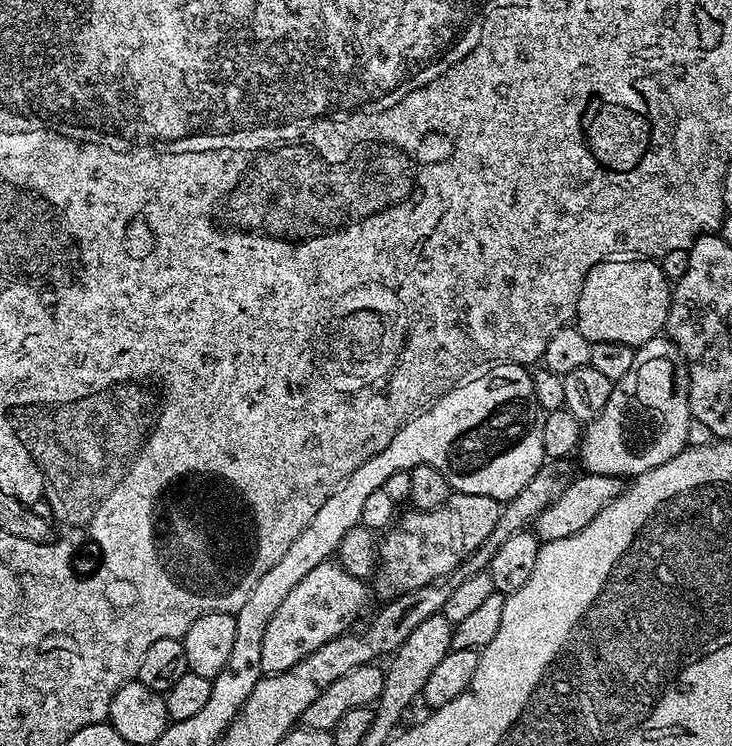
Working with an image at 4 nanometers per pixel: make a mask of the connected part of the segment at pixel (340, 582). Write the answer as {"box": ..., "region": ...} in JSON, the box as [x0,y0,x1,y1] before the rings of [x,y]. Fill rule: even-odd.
{"box":[262,563,368,673],"region":[[[339,563],[314,566],[314,570],[310,570],[310,574],[306,574],[290,594],[286,594],[282,606],[278,606],[274,618],[270,618],[270,626],[266,626],[266,635],[262,638],[264,673],[290,670],[290,666],[314,654],[318,646],[330,642],[335,636],[345,635],[368,604],[367,587],[365,581],[351,576]]]}

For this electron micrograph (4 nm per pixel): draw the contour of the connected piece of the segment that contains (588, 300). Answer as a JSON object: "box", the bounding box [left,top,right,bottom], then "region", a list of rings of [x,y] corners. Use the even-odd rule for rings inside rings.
{"box":[574,258,672,348],"region":[[[609,258],[603,260],[601,264],[595,264],[586,274],[586,278],[582,282],[582,290],[578,294],[578,302],[576,303],[576,314],[574,317],[574,327],[582,334],[582,338],[586,338],[591,345],[598,342],[622,342],[631,348],[639,348],[640,345],[650,342],[650,338],[661,335],[665,331],[668,322],[668,311],[672,305],[672,288],[670,282],[662,274],[659,263],[652,258]]]}

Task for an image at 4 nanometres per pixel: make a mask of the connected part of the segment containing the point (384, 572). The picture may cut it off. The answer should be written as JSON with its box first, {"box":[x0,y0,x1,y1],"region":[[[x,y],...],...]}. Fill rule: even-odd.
{"box":[374,492,501,598],"region":[[[453,492],[446,503],[434,510],[408,510],[381,535],[384,537],[379,537],[378,563],[374,569],[377,590],[384,598],[391,598],[449,576],[471,552],[486,542],[486,538],[490,538],[501,507],[501,501],[482,494]]]}

